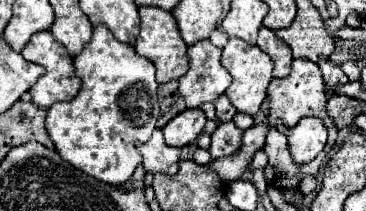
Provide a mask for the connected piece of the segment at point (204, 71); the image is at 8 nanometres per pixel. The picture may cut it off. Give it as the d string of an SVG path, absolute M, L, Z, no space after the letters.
M200 40L192 46L188 46L188 60L190 60L190 68L188 72L178 80L178 94L184 98L186 108L200 108L206 102L214 102L218 96L222 96L226 92L226 88L230 86L230 74L228 70L220 64L220 54L222 50L216 48L210 40Z

